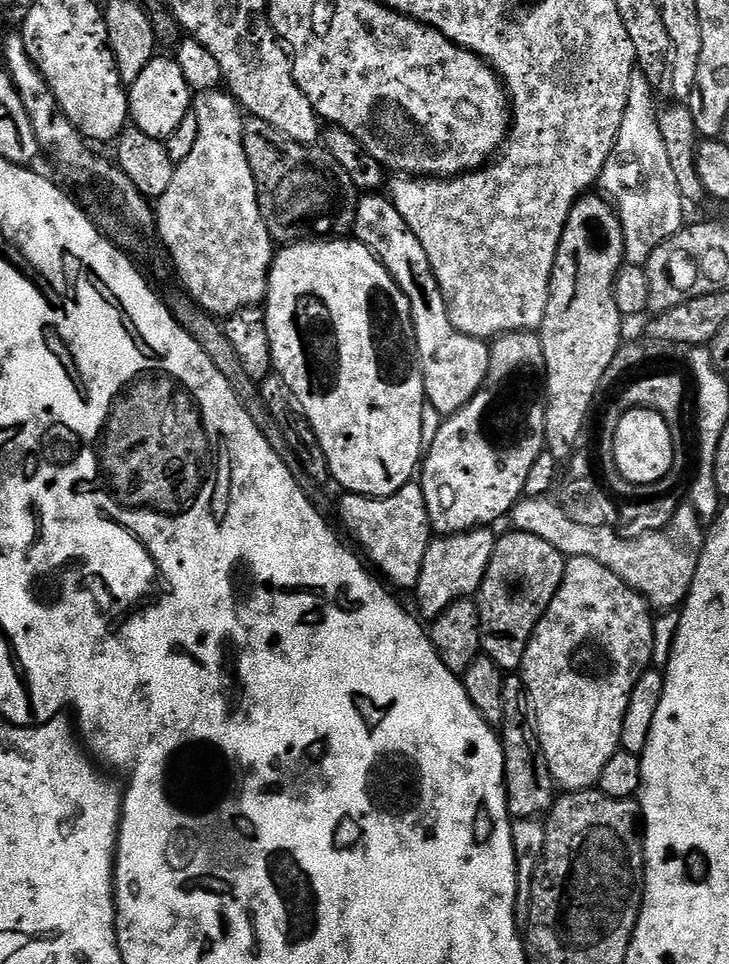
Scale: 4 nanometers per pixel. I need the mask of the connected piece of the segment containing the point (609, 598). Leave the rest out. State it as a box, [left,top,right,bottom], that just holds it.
[518,556,653,792]

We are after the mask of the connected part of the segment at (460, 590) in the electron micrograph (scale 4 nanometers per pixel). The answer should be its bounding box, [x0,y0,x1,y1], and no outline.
[414,527,498,621]

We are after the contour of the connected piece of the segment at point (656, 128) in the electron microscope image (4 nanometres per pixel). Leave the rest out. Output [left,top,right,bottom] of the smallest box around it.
[599,70,686,267]

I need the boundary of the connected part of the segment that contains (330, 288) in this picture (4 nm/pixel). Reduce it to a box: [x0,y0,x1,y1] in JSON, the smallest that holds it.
[266,238,426,498]

